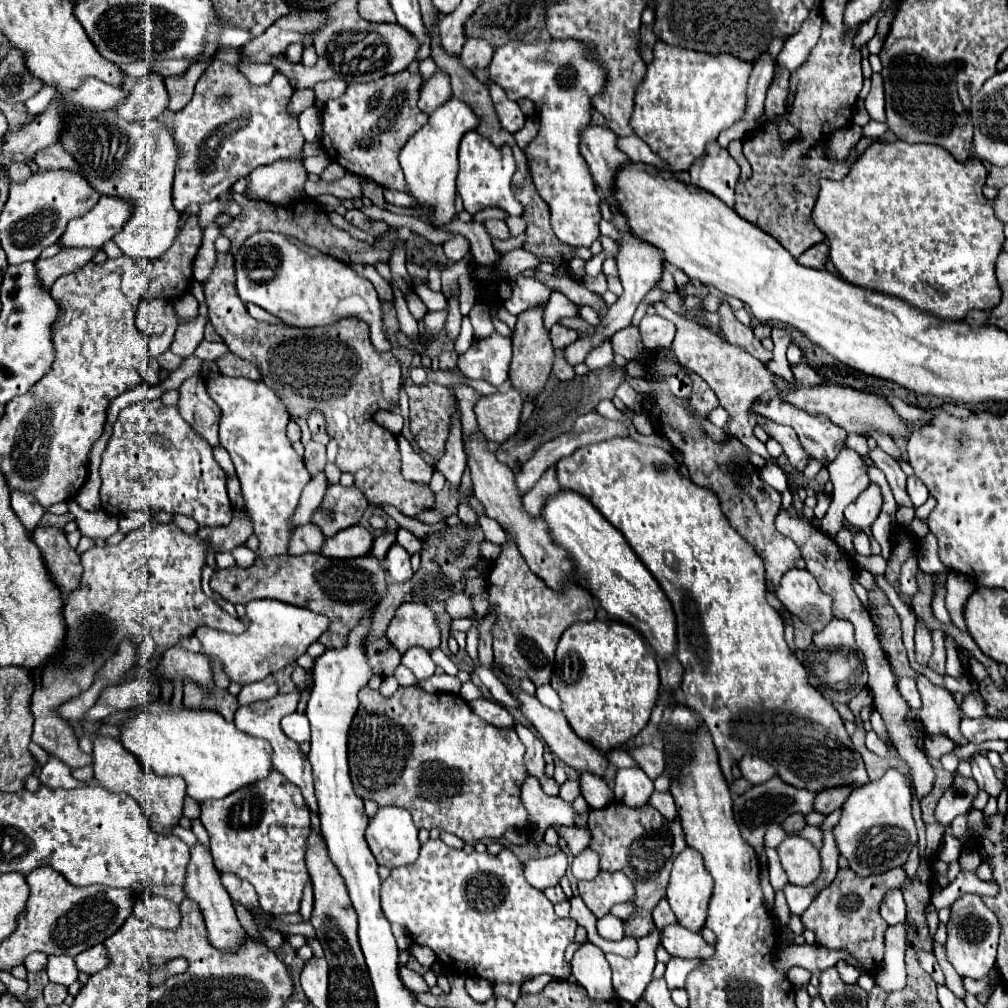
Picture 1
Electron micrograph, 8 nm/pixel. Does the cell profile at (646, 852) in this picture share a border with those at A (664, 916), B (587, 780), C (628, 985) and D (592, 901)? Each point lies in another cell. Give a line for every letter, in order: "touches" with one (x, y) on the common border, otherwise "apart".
A: touches (655, 907)
B: touches (603, 807)
C: touches (647, 934)
D: touches (627, 876)

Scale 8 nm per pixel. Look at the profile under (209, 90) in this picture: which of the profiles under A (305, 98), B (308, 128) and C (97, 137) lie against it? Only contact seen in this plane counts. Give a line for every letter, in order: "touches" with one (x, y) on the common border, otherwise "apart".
A: touches (287, 105)
B: touches (299, 129)
C: touches (174, 176)

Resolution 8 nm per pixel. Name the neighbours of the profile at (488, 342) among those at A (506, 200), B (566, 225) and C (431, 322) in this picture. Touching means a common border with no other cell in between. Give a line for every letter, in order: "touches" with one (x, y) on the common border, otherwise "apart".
A: apart
B: apart
C: apart

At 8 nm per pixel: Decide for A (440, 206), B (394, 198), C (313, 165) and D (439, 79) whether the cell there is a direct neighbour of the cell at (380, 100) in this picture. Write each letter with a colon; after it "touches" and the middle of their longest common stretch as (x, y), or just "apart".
A: touches (401, 149)
B: touches (395, 189)
C: touches (328, 156)
D: touches (418, 100)

